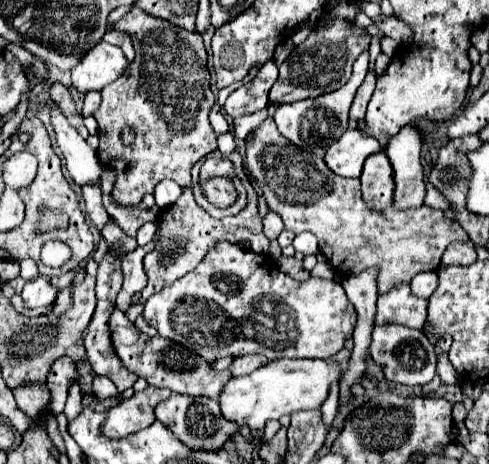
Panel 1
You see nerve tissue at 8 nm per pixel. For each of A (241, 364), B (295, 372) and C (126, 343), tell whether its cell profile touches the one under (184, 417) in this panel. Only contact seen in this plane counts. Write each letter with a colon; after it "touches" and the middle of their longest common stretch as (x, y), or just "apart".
A: apart
B: touches (224, 416)
C: touches (194, 396)

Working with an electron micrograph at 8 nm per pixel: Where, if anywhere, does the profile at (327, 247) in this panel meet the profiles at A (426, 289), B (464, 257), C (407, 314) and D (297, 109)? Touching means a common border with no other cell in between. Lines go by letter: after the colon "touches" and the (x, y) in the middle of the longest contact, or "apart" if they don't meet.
A: touches (421, 272)
B: touches (450, 244)
C: touches (393, 287)
D: touches (292, 142)

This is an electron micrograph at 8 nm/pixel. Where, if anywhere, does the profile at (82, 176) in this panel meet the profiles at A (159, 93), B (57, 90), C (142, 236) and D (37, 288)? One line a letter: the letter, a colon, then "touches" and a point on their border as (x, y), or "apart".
A: touches (99, 159)
B: touches (57, 106)
C: apart
D: apart

